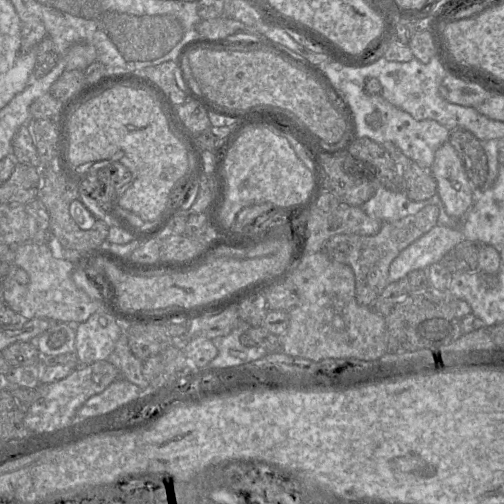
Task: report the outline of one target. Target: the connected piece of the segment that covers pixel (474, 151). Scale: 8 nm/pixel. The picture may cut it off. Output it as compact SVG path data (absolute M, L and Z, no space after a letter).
M450 130L448 142L458 153L473 188L489 188L489 168L482 143L467 130Z

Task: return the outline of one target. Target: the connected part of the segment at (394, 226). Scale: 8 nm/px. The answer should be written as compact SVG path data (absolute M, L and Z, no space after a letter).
M427 205L417 213L402 219L383 223L375 235L337 234L327 240L321 251L336 261L349 265L355 275L355 296L360 305L373 307L389 282L389 267L399 253L412 242L437 225L444 212L436 205Z

